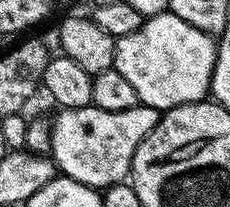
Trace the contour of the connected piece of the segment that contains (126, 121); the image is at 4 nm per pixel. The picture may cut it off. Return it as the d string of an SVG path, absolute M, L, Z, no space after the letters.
M139 103L127 111L103 111L99 106L91 104L78 109L61 109L58 114L51 121L53 164L64 176L90 185L95 190L104 191L110 185L122 184L130 176L135 151L139 151L139 143L143 143L143 139L147 139L147 135L151 135L153 128L161 122L162 110Z

